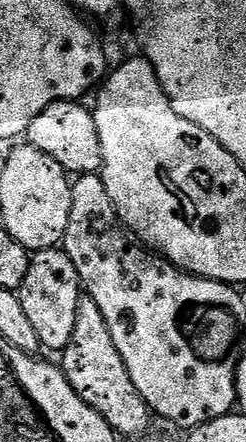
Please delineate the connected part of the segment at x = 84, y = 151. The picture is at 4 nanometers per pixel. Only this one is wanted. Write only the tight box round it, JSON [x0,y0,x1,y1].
[26,99,104,176]

